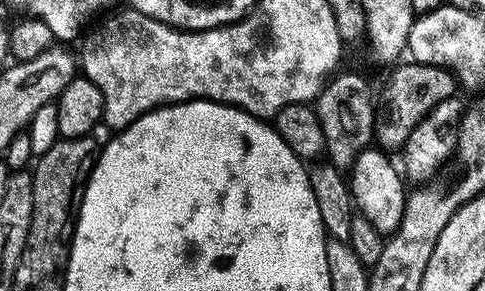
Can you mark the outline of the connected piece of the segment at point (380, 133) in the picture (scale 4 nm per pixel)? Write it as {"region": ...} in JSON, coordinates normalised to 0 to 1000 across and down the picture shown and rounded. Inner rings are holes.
{"region":[[[831,216],[814,220],[810,234],[802,241],[806,244],[804,268],[798,271],[796,296],[790,299],[788,320],[784,306],[784,330],[775,347],[775,385],[771,392],[771,485],[796,519],[806,519],[804,512],[812,512],[812,519],[827,515],[829,502],[835,498],[837,481],[841,478],[841,464],[849,464],[849,450],[864,430],[866,419],[870,419],[872,409],[878,405],[880,395],[885,395],[891,381],[891,368],[899,368],[899,354],[915,354],[915,340],[938,330],[940,320],[940,268],[928,241],[901,237],[897,223],[864,223],[860,216],[843,216],[845,223],[829,220]]]}

